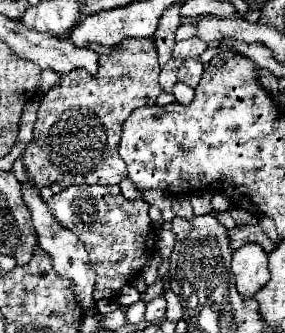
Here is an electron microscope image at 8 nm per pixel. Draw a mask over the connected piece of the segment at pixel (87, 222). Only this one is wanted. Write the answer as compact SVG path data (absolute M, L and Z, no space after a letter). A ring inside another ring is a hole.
M118 185L68 187L54 195L48 205L54 219L78 235L90 255L96 273L94 301L118 297L120 289L138 277L144 263L156 251L156 233L148 217L148 203L144 199L124 199Z

